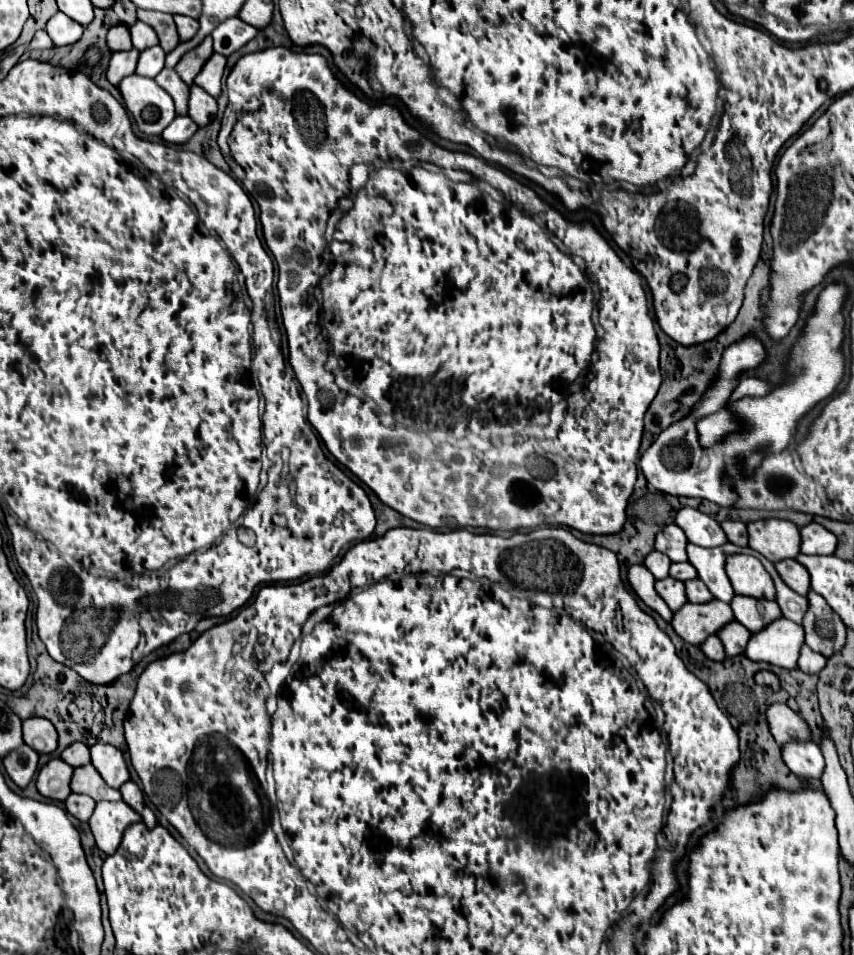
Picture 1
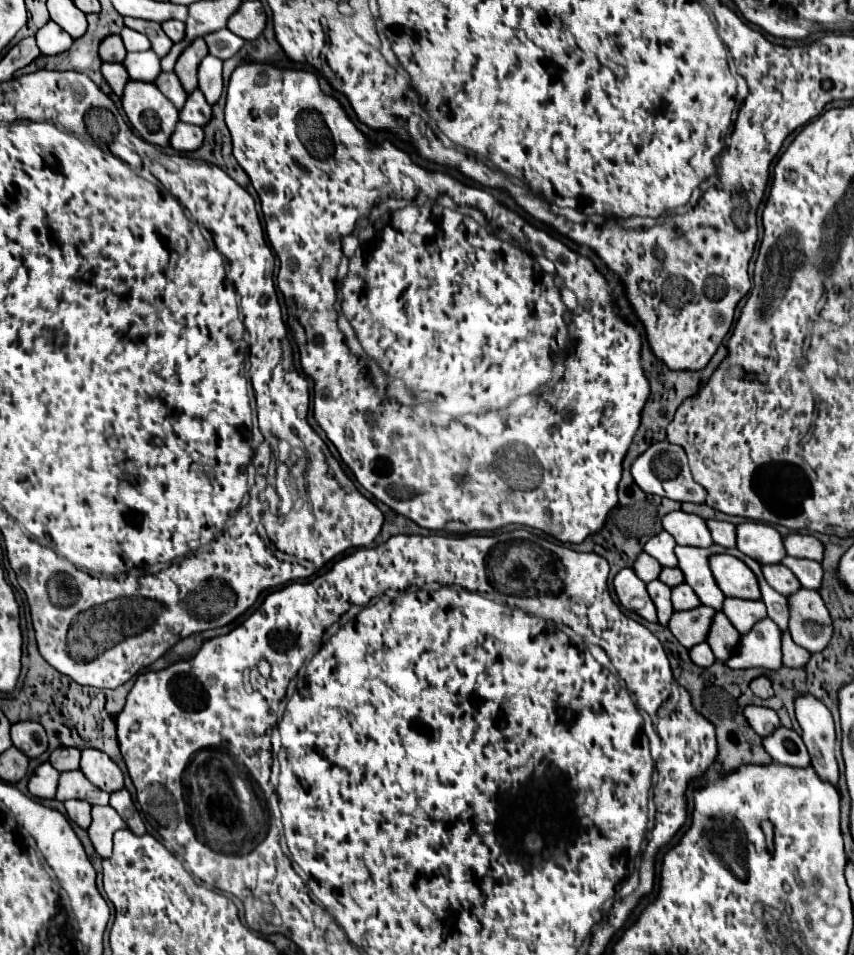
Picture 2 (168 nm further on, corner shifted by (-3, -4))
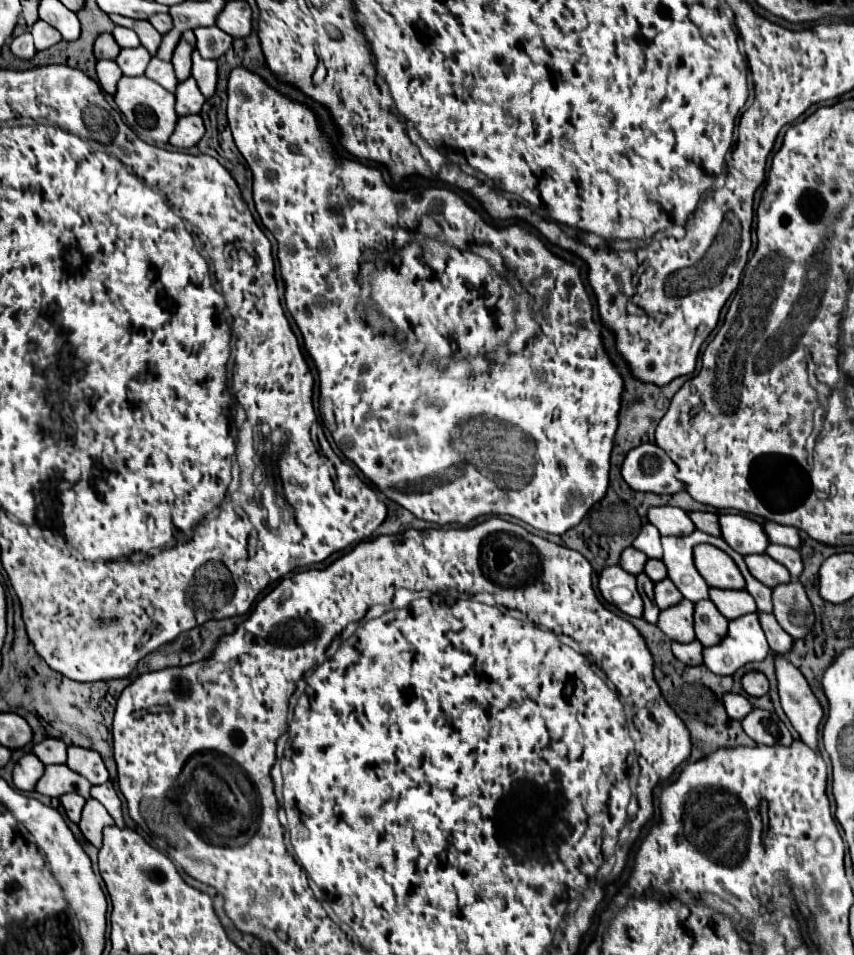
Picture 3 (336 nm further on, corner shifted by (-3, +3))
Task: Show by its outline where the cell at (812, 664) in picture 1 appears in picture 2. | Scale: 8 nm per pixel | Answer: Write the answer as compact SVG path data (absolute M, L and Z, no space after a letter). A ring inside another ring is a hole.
M782 631L782 665L784 667L804 667L810 653L804 647L798 647L788 631Z

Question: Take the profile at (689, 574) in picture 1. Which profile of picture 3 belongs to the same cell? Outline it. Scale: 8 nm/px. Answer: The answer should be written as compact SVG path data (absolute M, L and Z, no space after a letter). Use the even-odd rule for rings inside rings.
M648 560L644 572L646 572L654 582L660 582L660 580L666 578L666 566L662 564L662 560Z

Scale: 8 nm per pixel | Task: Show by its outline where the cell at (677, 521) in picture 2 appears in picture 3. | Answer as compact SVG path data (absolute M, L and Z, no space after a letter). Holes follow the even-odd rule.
M660 506L648 510L648 520L654 524L662 536L686 536L694 532L694 522L678 506Z

